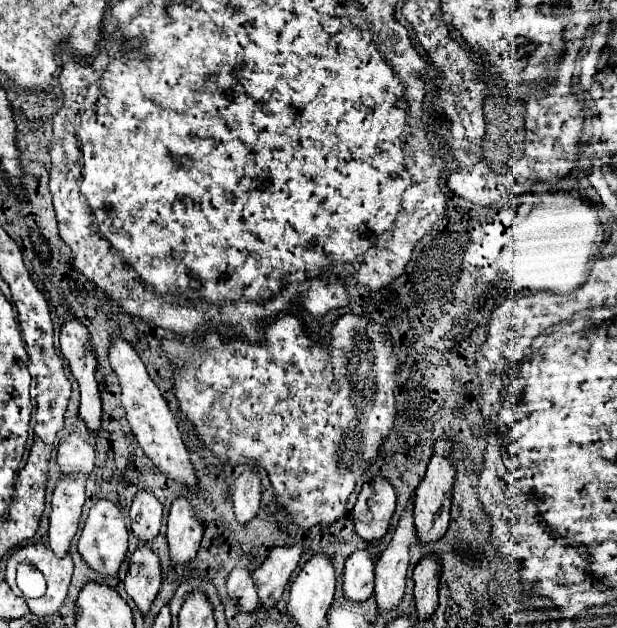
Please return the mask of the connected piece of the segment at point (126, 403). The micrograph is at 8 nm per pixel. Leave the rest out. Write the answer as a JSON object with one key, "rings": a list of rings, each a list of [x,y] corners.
{"rings":[[[116,338],[116,342],[112,344],[109,350],[109,361],[118,380],[122,386],[122,406],[126,410],[128,422],[132,426],[132,432],[138,440],[138,444],[142,446],[142,450],[146,452],[146,456],[160,468],[160,472],[164,472],[166,476],[182,482],[182,484],[196,484],[196,476],[194,476],[194,468],[190,464],[188,458],[188,450],[182,442],[182,436],[178,432],[176,420],[164,400],[164,396],[160,394],[158,386],[152,382],[152,378],[148,376],[142,360],[138,358],[136,350],[124,342],[122,338]]]}

